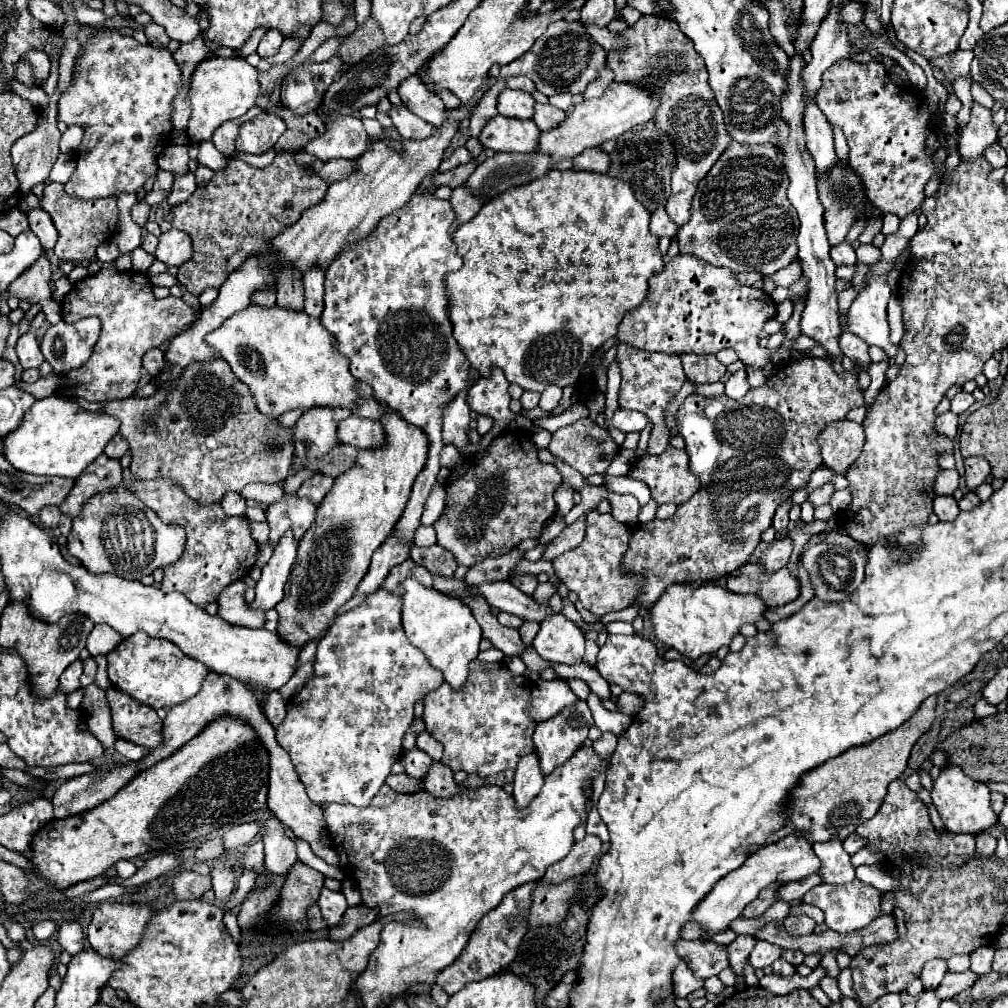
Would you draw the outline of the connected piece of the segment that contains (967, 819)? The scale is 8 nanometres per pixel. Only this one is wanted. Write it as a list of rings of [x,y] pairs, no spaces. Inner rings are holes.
[[[947,764],[941,768],[939,778],[933,780],[933,790],[931,790],[931,800],[949,832],[957,834],[977,834],[983,830],[989,830],[997,822],[997,814],[989,806],[989,788],[983,782],[977,782],[963,774],[961,768]]]

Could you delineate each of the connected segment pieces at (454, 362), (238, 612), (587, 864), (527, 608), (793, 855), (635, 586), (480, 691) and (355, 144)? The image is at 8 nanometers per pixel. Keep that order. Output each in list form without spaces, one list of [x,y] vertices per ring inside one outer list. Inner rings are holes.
[[[413,194],[413,198],[401,210],[383,216],[367,238],[347,244],[329,264],[325,274],[325,310],[321,314],[321,326],[337,338],[339,354],[349,360],[351,374],[357,380],[365,380],[373,388],[373,398],[377,402],[397,410],[407,422],[419,426],[429,438],[429,460],[415,478],[407,508],[393,530],[395,536],[409,540],[411,544],[419,528],[423,504],[439,472],[439,452],[443,448],[441,408],[457,392],[471,384],[467,378],[469,362],[461,354],[461,348],[451,334],[443,282],[447,272],[459,270],[463,266],[463,260],[447,234],[453,218],[455,214],[449,200],[439,200],[431,194]]]
[[[243,580],[233,582],[229,588],[225,588],[217,600],[219,614],[225,622],[245,628],[263,628],[265,626],[265,610],[255,610],[247,606],[243,592],[247,584]]]
[[[587,834],[583,840],[575,842],[571,852],[549,866],[547,874],[543,876],[547,882],[563,882],[565,878],[573,878],[591,870],[595,860],[601,854],[601,840],[593,834]]]
[[[509,580],[475,586],[473,592],[481,594],[483,598],[487,598],[487,602],[491,606],[499,608],[501,612],[515,614],[515,616],[519,616],[523,620],[543,622],[543,620],[547,620],[549,616],[555,614],[549,604],[539,604],[533,596],[517,590]]]
[[[787,836],[775,844],[763,846],[761,850],[753,852],[743,862],[743,866],[739,866],[737,870],[723,876],[713,886],[713,890],[695,906],[697,910],[693,910],[693,920],[705,928],[705,936],[701,936],[701,940],[711,940],[715,934],[727,930],[731,926],[731,922],[735,918],[739,918],[743,908],[751,900],[755,900],[757,894],[763,888],[767,888],[769,884],[785,884],[785,882],[793,882],[797,878],[805,878],[809,874],[815,874],[817,866],[821,866],[821,864],[817,862],[817,856],[813,854],[811,844],[805,842],[803,836]]]
[[[591,510],[587,514],[587,534],[583,542],[553,560],[553,568],[559,580],[569,590],[577,592],[583,608],[587,608],[595,616],[605,616],[609,612],[629,608],[639,596],[639,588],[643,584],[641,574],[623,570],[623,556],[627,552],[631,532],[633,530],[627,524],[617,522],[611,514]]]
[[[477,659],[469,665],[469,678],[465,686],[461,686],[461,690],[453,690],[445,682],[437,690],[429,692],[425,696],[423,720],[425,720],[425,730],[443,744],[441,762],[447,764],[453,772],[465,770],[469,774],[477,772],[483,776],[491,776],[501,770],[515,768],[519,758],[533,750],[533,730],[537,724],[525,712],[529,704],[529,696],[531,696],[531,686],[525,678],[523,684],[517,684],[515,676],[505,664],[485,664]]]
[[[323,114],[321,118],[327,122],[325,132],[305,146],[305,152],[313,154],[315,158],[323,162],[333,158],[355,160],[371,144],[371,138],[365,134],[359,118],[339,114],[337,116]]]

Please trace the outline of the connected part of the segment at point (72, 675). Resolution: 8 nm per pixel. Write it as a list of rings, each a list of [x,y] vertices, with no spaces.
[[[77,660],[77,662],[73,662],[73,666],[69,666],[69,668],[61,674],[61,678],[59,678],[59,688],[65,690],[67,694],[75,692],[75,690],[79,688],[79,676],[81,676],[81,674],[83,674],[83,662]]]

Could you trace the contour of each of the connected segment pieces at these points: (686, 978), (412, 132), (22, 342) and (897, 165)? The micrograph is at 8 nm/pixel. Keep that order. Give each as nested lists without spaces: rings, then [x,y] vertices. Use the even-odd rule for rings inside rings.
[[[681,958],[681,962],[673,968],[673,994],[675,998],[687,998],[693,990],[701,988],[701,978],[697,978],[689,966],[687,958]]]
[[[405,104],[393,106],[387,114],[393,120],[393,126],[401,134],[401,138],[415,138],[419,134],[419,130],[425,126],[425,122],[421,118],[417,118]]]
[[[39,316],[39,318],[33,322],[31,330],[29,330],[27,334],[19,336],[19,342],[17,342],[17,346],[15,346],[17,356],[19,356],[19,362],[21,362],[21,366],[23,366],[25,370],[27,370],[27,368],[39,368],[41,362],[45,360],[43,354],[41,354],[41,350],[39,350],[39,342],[35,340],[35,330],[43,324],[43,320],[45,320],[45,316]]]
[[[837,60],[825,70],[823,90],[815,102],[827,120],[843,130],[849,144],[849,166],[881,214],[909,216],[925,200],[925,184],[933,176],[943,178],[945,164],[937,166],[935,152],[925,150],[927,136],[937,130],[937,116],[929,110],[921,90],[897,86],[881,64]]]

